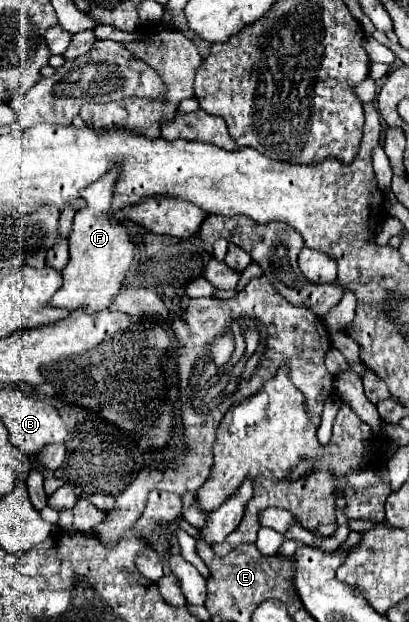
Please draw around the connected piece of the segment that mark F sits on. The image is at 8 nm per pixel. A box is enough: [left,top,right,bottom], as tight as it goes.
[49,169,135,313]

